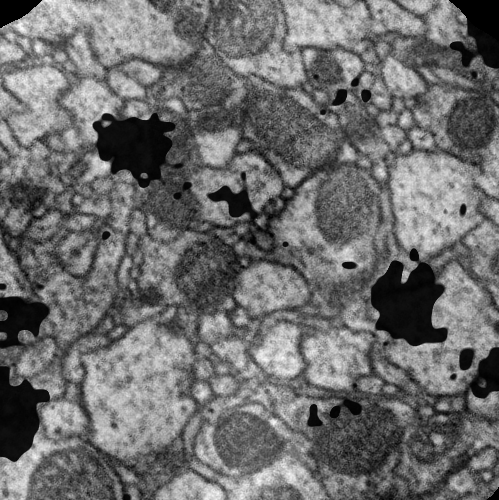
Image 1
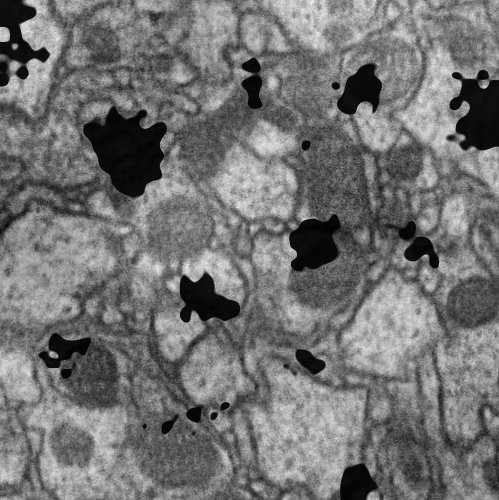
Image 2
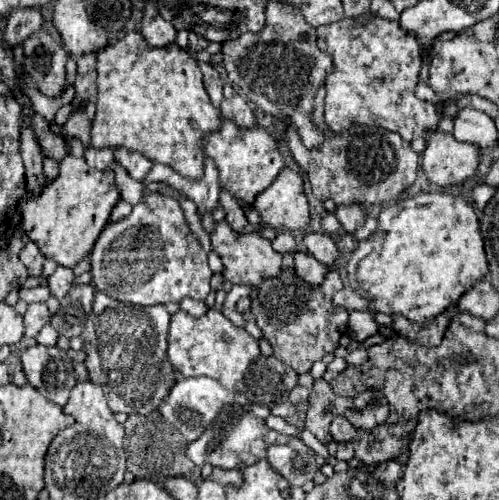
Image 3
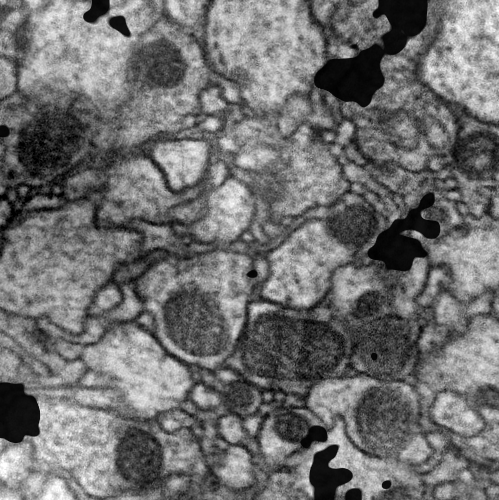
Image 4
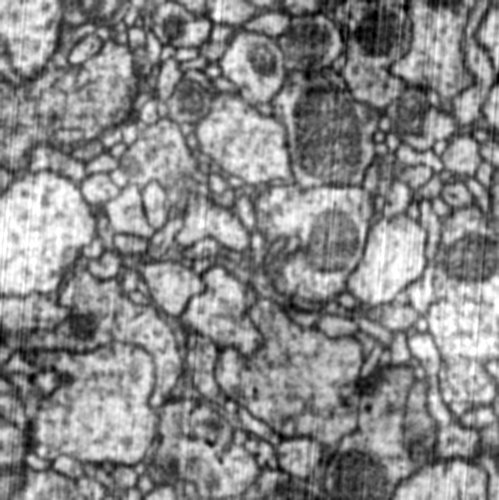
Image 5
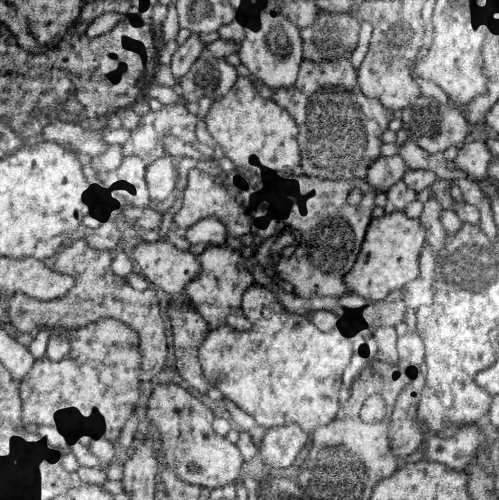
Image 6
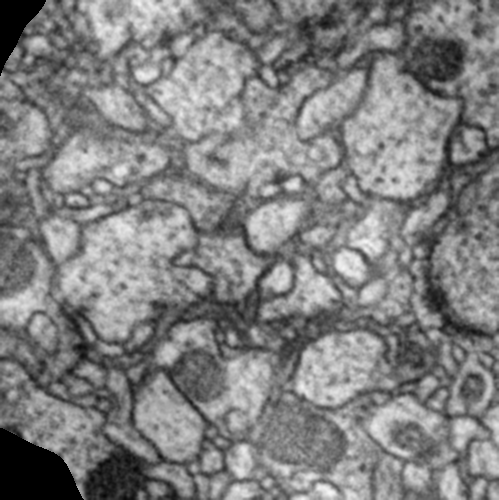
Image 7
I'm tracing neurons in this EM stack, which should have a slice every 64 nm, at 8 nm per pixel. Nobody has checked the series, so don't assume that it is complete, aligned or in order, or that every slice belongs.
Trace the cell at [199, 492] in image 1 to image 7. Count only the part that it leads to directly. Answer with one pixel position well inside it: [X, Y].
[326, 109]

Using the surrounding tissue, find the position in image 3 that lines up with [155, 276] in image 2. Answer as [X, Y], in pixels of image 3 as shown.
[307, 252]

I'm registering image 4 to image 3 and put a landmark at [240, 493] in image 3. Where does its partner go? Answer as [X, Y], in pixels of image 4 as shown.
[451, 274]

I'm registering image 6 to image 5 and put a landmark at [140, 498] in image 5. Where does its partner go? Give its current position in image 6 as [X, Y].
[115, 475]

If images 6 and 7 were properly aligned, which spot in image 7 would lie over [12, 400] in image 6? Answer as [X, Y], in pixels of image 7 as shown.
[234, 22]

